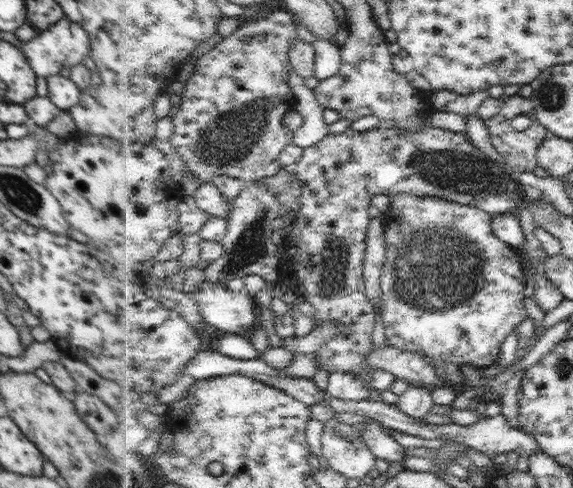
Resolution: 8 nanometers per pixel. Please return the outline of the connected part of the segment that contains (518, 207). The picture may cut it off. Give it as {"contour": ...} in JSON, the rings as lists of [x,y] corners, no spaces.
{"contour":[[[432,125],[429,127],[421,127],[419,131],[415,132],[402,131],[402,129],[397,126],[385,130],[373,128],[371,130],[366,130],[365,132],[349,129],[343,133],[329,134],[323,141],[320,141],[311,147],[304,148],[304,154],[294,169],[304,185],[303,200],[301,200],[303,201],[303,207],[301,208],[301,211],[297,213],[295,224],[291,227],[291,237],[293,237],[293,240],[289,241],[291,248],[285,249],[283,252],[287,252],[287,255],[289,255],[289,267],[295,265],[295,271],[293,271],[293,273],[297,273],[298,278],[301,281],[299,288],[303,293],[303,297],[316,309],[315,316],[313,316],[316,324],[314,325],[313,330],[317,328],[317,325],[322,325],[322,323],[330,321],[330,319],[336,319],[336,321],[340,321],[340,323],[346,325],[342,334],[337,334],[332,340],[329,340],[324,346],[321,346],[318,349],[318,353],[315,353],[315,355],[318,356],[320,365],[330,374],[337,373],[338,371],[356,374],[362,373],[362,371],[375,373],[376,367],[370,362],[370,357],[372,357],[372,353],[374,353],[373,333],[375,333],[375,323],[377,323],[377,317],[375,317],[377,310],[367,295],[365,281],[365,264],[368,248],[367,236],[373,213],[376,212],[376,210],[372,208],[373,197],[375,197],[375,195],[385,194],[391,197],[399,197],[401,193],[405,193],[405,195],[415,195],[417,197],[441,197],[441,199],[449,199],[449,201],[461,203],[461,205],[480,207],[481,209],[485,209],[485,211],[489,211],[489,213],[514,213],[520,218],[522,217],[523,202],[529,203],[529,206],[534,206],[536,203],[536,193],[534,189],[521,183],[521,179],[519,179],[515,170],[509,170],[507,165],[495,161],[478,145],[475,145],[466,132],[457,133],[455,131],[450,131],[449,129],[434,127]]]}

